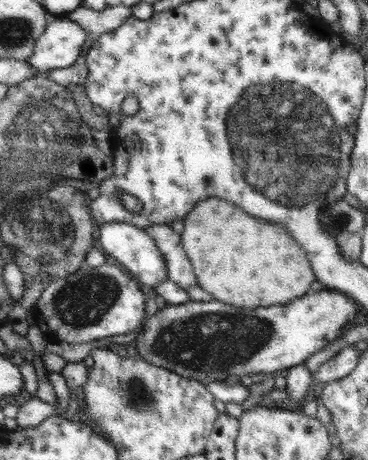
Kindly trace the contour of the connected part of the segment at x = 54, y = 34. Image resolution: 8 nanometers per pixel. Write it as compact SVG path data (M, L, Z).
M60 17L50 19L27 58L28 64L37 72L72 66L91 38L76 21Z

